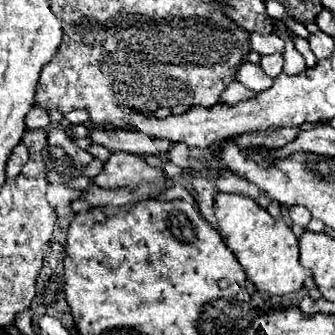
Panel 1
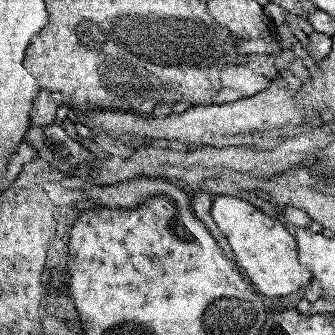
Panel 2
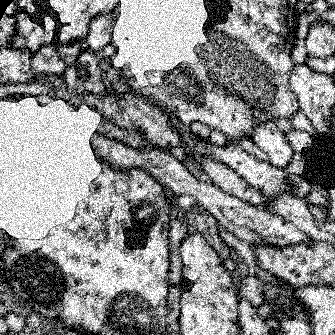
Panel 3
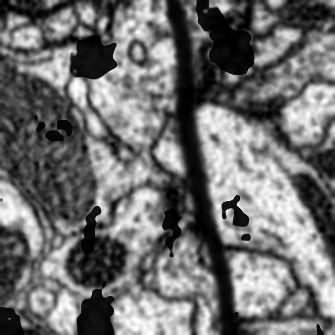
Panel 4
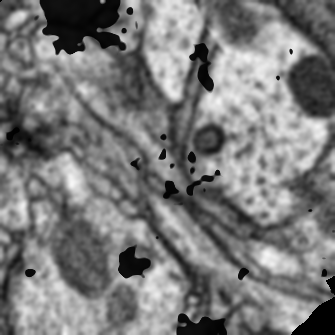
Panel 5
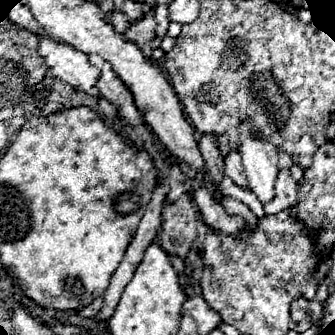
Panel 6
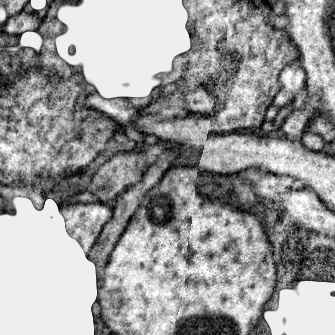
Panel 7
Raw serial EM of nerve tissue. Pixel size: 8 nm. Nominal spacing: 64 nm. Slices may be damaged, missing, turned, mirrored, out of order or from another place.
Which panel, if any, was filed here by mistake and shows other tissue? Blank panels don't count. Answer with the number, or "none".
4

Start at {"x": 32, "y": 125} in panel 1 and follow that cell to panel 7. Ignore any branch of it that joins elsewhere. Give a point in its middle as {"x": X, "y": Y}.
{"x": 291, "y": 78}

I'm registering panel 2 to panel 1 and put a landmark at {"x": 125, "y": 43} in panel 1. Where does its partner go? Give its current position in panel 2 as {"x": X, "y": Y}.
{"x": 123, "y": 44}

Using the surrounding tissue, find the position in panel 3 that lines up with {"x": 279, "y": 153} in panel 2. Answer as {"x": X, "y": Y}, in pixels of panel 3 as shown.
{"x": 271, "y": 229}

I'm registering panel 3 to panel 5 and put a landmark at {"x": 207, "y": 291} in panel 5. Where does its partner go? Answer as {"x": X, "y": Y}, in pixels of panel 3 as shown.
{"x": 102, "y": 71}

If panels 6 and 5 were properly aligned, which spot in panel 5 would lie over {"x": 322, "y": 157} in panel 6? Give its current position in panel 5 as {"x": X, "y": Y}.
{"x": 21, "y": 213}

